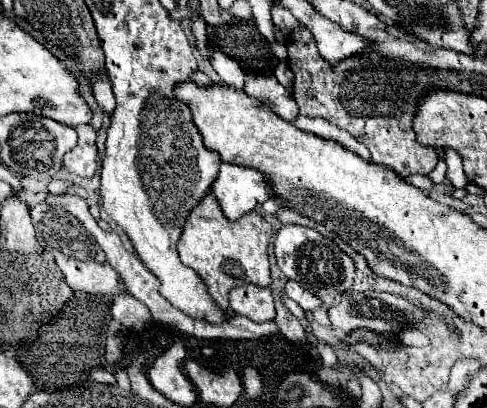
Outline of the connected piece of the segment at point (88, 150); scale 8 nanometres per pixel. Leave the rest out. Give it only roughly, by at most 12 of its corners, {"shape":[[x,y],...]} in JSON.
{"shape":[[76,128],[78,144],[64,156],[74,178],[98,170],[96,132]]}

